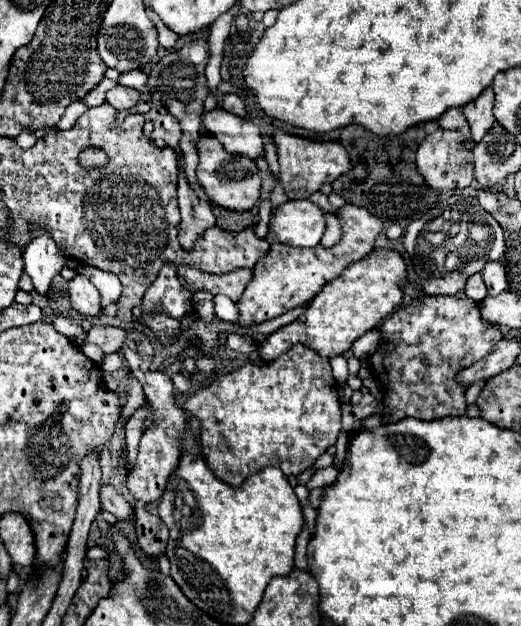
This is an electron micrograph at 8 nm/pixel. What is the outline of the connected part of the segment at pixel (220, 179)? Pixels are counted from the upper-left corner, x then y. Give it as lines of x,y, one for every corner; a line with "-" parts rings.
204,136
198,140
198,154
200,154
200,164
198,164
196,176
214,204
228,210
250,210
258,202
260,176
254,160
228,154
214,136

